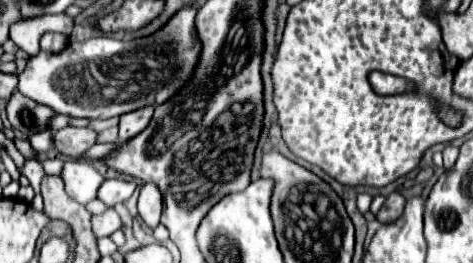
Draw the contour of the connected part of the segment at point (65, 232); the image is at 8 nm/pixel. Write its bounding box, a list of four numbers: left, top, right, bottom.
[37,220,73,246]

